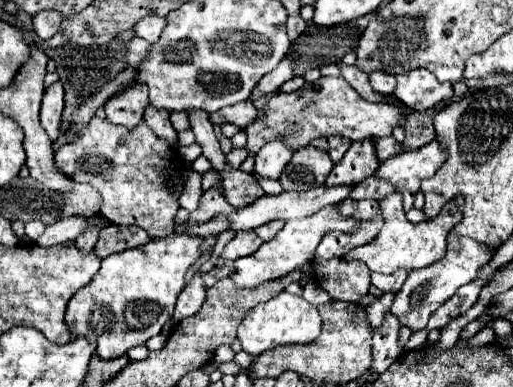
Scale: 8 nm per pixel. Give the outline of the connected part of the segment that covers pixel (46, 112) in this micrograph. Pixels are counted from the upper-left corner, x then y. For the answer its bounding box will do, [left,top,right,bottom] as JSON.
[41,81,63,141]

